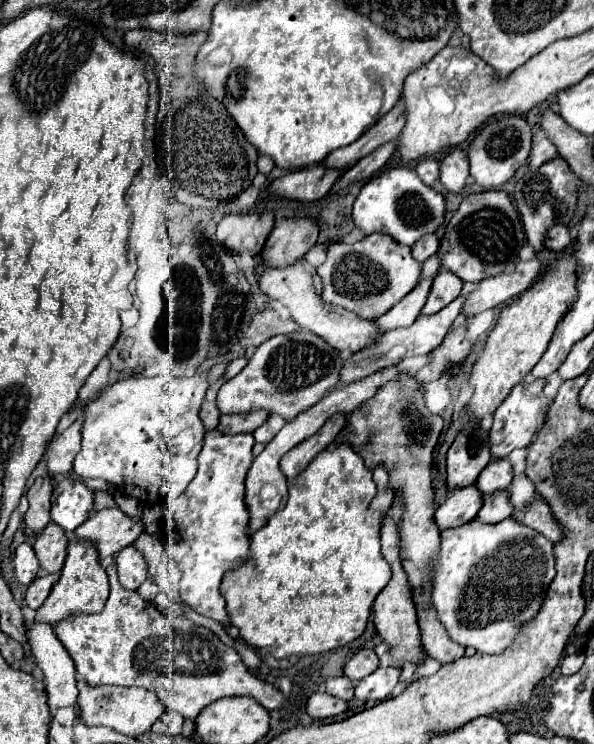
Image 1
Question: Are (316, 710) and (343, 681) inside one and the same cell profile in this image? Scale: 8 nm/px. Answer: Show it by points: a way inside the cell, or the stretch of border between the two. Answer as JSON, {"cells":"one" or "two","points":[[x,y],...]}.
{"cells":"two","points":[[320,689],[322,691],[325,691],[327,694],[331,694],[331,696],[334,696],[335,698],[340,698],[341,700],[344,700],[348,703]]}

